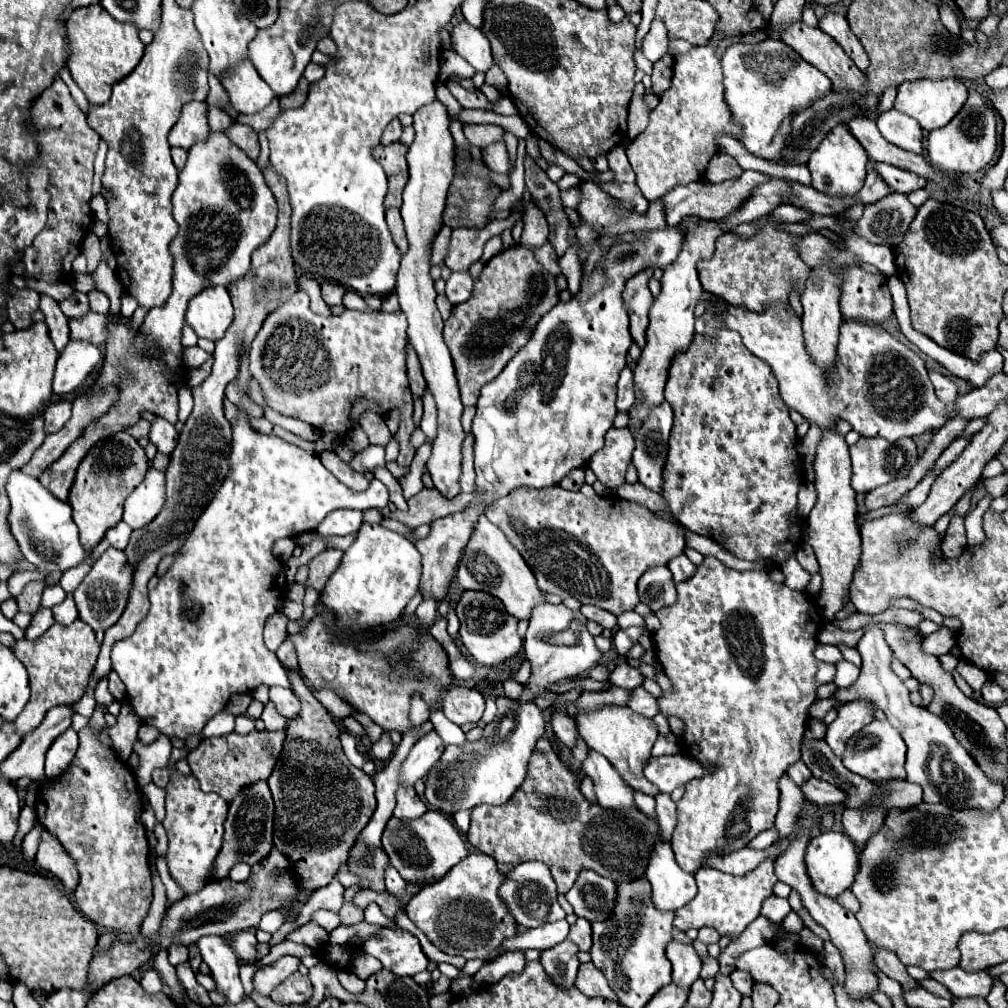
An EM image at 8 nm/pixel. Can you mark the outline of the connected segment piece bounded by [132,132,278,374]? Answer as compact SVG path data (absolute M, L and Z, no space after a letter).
M210 132L204 142L196 142L190 148L172 200L174 220L178 222L178 234L170 244L170 254L174 256L172 294L164 308L146 314L132 348L140 356L160 352L164 370L180 374L184 350L180 338L188 300L204 288L228 286L248 274L252 252L260 248L276 228L278 206L256 162L232 144L224 132Z

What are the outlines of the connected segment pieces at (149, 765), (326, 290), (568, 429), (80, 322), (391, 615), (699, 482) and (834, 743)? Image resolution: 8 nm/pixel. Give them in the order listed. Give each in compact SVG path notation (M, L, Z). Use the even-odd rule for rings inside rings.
M160 736L150 746L142 746L140 742L136 742L134 752L138 752L140 756L140 768L136 770L136 780L140 782L140 786L144 786L148 782L148 772L152 772L154 768L168 768L172 744L170 738Z
M322 282L322 298L328 306L342 304L342 298L346 294L346 288L336 284L336 282Z
M666 226L662 230L650 230L646 236L640 236L632 242L614 242L604 254L602 254L602 260L594 266L592 272L584 274L582 276L582 286L580 286L580 292L574 294L568 302L558 302L548 314L544 314L544 318L538 322L536 330L532 332L528 344L524 348L520 348L516 352L516 356L508 362L508 366L492 380L488 382L482 392L480 392L480 398L478 398L478 404L476 404L476 416L474 416L474 422L472 422L472 434L474 434L474 468L476 468L476 490L484 490L484 502L490 502L490 500L496 500L496 498L504 498L506 494L510 494L512 490L516 488L536 488L536 490L542 490L544 486L556 486L560 484L560 480L564 476L568 476L572 470L576 468L582 468L588 464L590 456L600 450L604 446L604 434L606 430L612 426L612 420L616 416L616 382L618 382L618 374L620 370L624 368L626 364L626 354L630 344L632 344L632 334L629 330L629 317L626 314L626 304L622 299L622 290L624 290L626 282L646 270L646 268L668 268L668 264L672 264L680 250L682 250L682 244L684 244L684 236L686 236L686 230L682 226Z
M88 310L80 318L70 318L70 338L72 340L90 340L104 346L108 338L108 316Z
M364 522L356 540L344 552L338 570L322 590L322 602L336 614L336 624L350 630L366 630L370 626L396 620L420 584L420 552L402 534L380 524Z
M722 328L718 330L718 334L714 338L704 336L704 334L694 334L694 342L692 348L688 348L686 352L680 352L678 356L674 356L670 370L668 370L668 382L666 382L666 390L664 390L664 398L670 402L672 410L674 410L674 426L672 426L672 434L670 434L670 442L668 442L668 464L664 470L664 500L670 506L672 514L676 516L676 520L702 536L712 538L714 542L722 544L726 550L730 550L734 556L744 558L744 560L770 560L774 564L782 564L786 560L786 554L792 552L792 524L798 528L798 516L796 516L796 494L798 488L802 485L802 468L799 463L803 463L796 449L798 444L798 436L796 426L788 416L788 406L784 406L784 400L778 394L778 382L770 370L770 366L756 358L744 344L740 334L736 334L734 330Z
M854 700L846 702L838 708L838 718L828 726L826 742L832 748L832 752L842 758L846 750L846 742L852 734L856 734L862 726L870 724L872 718L872 702L868 700Z

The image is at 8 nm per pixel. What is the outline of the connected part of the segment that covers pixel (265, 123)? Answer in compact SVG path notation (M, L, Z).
M274 98L268 108L260 110L260 112L256 112L256 114L250 114L250 116L240 114L236 120L242 122L242 124L252 126L252 128L260 134L260 132L264 132L264 130L274 122L274 118L278 116L278 112L280 112L280 104L278 104L278 98Z

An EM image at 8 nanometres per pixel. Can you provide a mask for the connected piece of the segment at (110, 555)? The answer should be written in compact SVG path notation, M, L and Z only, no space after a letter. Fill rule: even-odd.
M108 548L92 566L88 576L82 580L82 584L72 592L72 598L76 602L76 608L80 612L80 620L90 624L94 632L108 630L124 612L128 592L132 584L132 568L126 562L124 552Z

